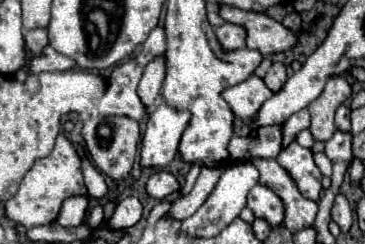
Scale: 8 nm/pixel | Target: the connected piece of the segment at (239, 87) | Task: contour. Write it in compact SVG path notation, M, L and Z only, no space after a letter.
M250 76L248 80L228 88L222 92L224 100L230 104L232 112L242 118L242 120L250 120L256 116L256 112L260 110L260 106L274 96L272 90L268 90L268 86L264 84L262 78L258 76Z

